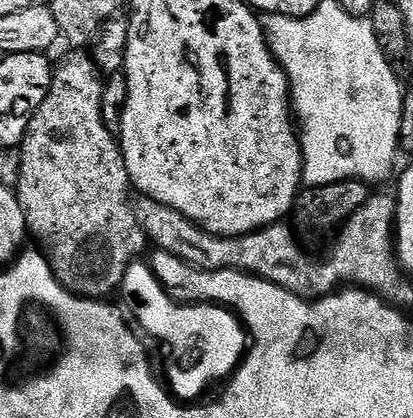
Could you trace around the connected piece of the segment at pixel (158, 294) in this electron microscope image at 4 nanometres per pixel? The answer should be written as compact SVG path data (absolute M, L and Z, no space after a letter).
M134 260L124 273L119 298L122 298L126 313L155 339L168 346L171 352L171 364L167 368L168 387L172 395L183 402L195 402L209 386L225 378L228 379L240 366L249 346L249 338L241 320L226 307L216 303L196 303L197 306L183 306L173 302L161 282L158 281L152 267L141 260Z

